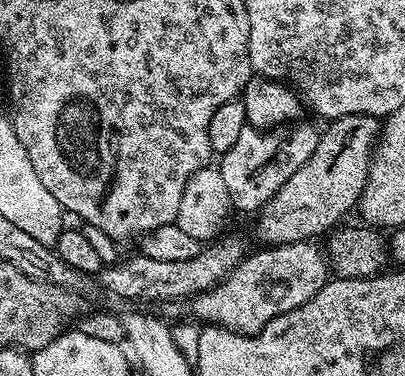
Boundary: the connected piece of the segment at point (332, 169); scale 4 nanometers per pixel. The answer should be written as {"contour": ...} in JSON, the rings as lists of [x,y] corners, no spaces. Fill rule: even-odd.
{"contour":[[[342,116],[331,119],[320,130],[314,156],[274,192],[274,196],[258,211],[256,234],[264,246],[281,246],[319,239],[337,229],[348,213],[357,209],[364,194],[372,151],[382,129],[381,119],[370,116]]]}

